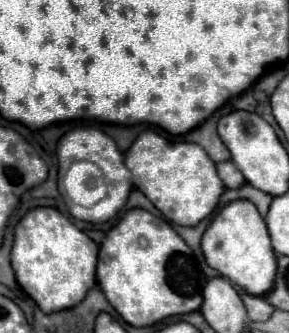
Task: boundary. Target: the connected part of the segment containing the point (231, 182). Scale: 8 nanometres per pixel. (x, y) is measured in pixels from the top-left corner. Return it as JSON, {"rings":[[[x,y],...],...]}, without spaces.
{"rings":[[[229,160],[217,164],[217,174],[219,174],[219,178],[223,180],[223,184],[227,188],[239,188],[241,184],[245,184],[245,178],[239,172],[239,168],[233,162],[229,162]]]}

